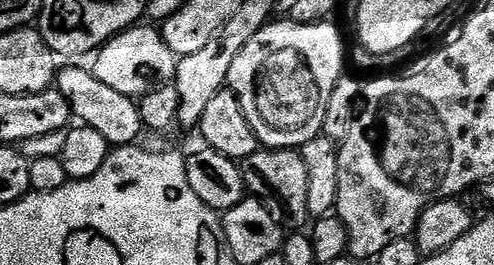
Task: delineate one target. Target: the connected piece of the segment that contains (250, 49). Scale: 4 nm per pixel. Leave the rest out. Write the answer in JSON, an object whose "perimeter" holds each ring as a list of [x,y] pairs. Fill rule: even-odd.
{"perimeter":[[[272,21],[247,42],[241,53],[237,53],[233,69],[229,69],[227,87],[237,97],[245,113],[245,121],[249,121],[253,133],[264,148],[299,149],[322,132],[329,97],[333,97],[337,81],[345,75],[343,39],[333,24],[331,21],[325,23]]]}

